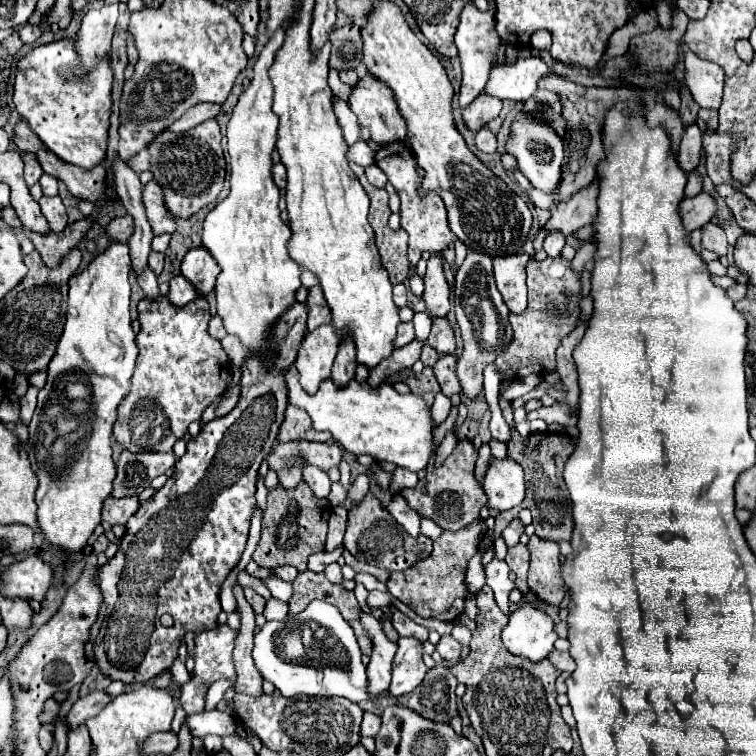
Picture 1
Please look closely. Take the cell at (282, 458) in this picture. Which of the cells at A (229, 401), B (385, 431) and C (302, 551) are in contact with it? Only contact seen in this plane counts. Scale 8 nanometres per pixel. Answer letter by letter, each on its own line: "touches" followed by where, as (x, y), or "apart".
A: apart
B: touches (338, 443)
C: touches (290, 488)

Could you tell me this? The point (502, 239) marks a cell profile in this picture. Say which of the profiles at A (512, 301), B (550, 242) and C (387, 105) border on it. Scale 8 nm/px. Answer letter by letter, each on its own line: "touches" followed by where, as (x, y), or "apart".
A: touches (507, 254)
B: apart
C: touches (395, 98)

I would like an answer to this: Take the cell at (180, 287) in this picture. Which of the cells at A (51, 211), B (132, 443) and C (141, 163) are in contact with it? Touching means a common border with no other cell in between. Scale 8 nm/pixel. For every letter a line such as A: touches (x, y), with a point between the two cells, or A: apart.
A: apart
B: touches (180, 305)
C: apart

